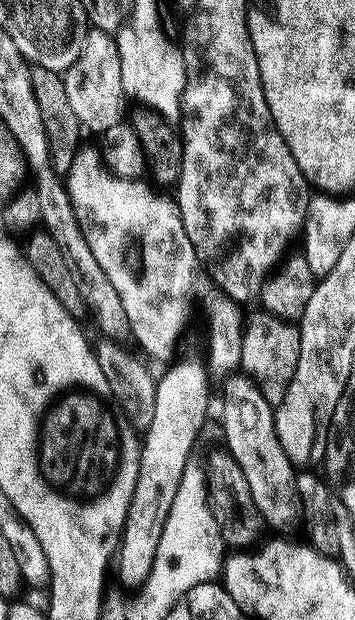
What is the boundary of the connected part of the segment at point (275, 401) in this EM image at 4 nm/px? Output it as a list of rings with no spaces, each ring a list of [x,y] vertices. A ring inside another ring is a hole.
[[[255,311],[248,317],[248,322],[243,322],[240,335],[240,351],[238,365],[248,378],[256,384],[258,391],[262,391],[262,399],[272,406],[278,406],[286,399],[286,391],[294,379],[294,371],[298,367],[298,351],[300,350],[300,330],[293,322],[283,321],[273,313]]]

